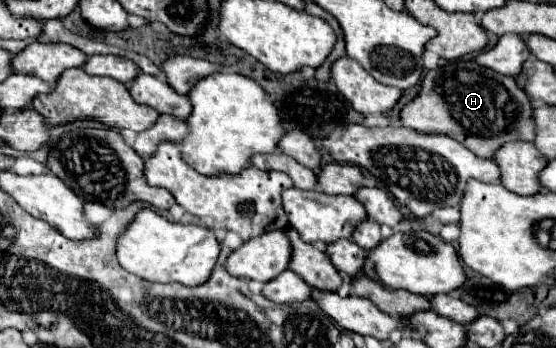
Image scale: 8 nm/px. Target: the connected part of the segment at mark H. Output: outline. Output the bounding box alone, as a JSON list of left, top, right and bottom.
[402,61,536,159]

